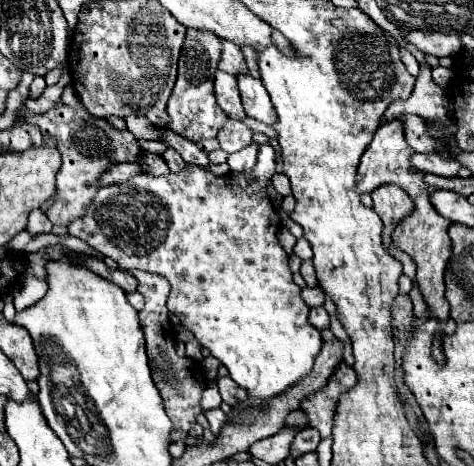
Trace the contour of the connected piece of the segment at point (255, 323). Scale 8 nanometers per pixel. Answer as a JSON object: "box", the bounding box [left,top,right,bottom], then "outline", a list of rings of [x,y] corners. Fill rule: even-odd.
{"box":[67,143,323,398],"outline":[[[267,143],[259,146],[258,153],[257,164],[253,166],[253,170],[247,170],[247,172],[229,172],[225,176],[213,176],[203,166],[185,164],[185,168],[181,172],[177,172],[177,174],[171,172],[171,174],[163,174],[163,176],[153,176],[149,172],[141,172],[141,174],[131,176],[127,180],[127,184],[111,184],[111,186],[105,186],[105,188],[101,188],[95,194],[91,206],[87,208],[87,214],[81,216],[81,218],[77,218],[77,220],[73,220],[67,226],[67,230],[69,230],[71,236],[81,238],[85,244],[89,244],[91,248],[95,248],[103,256],[113,258],[119,264],[121,270],[145,270],[145,272],[159,274],[159,276],[167,278],[167,282],[171,286],[171,292],[169,292],[169,298],[167,298],[169,312],[177,314],[179,320],[181,320],[181,324],[189,332],[193,332],[193,336],[197,338],[197,342],[203,348],[207,348],[217,360],[221,360],[221,364],[227,366],[229,376],[237,384],[241,384],[243,388],[247,388],[249,396],[253,396],[253,398],[271,398],[275,394],[281,394],[285,388],[289,388],[299,378],[303,378],[303,376],[307,376],[311,372],[313,362],[315,362],[315,356],[319,354],[319,348],[321,348],[323,340],[321,340],[321,334],[315,328],[311,328],[311,324],[307,324],[309,308],[301,300],[301,288],[293,282],[291,270],[287,266],[287,254],[285,254],[285,250],[281,248],[281,244],[277,240],[277,230],[279,230],[281,220],[279,220],[277,210],[273,208],[271,198],[269,198],[269,192],[267,192],[267,184],[271,182],[271,178],[275,174],[275,150]]]}

